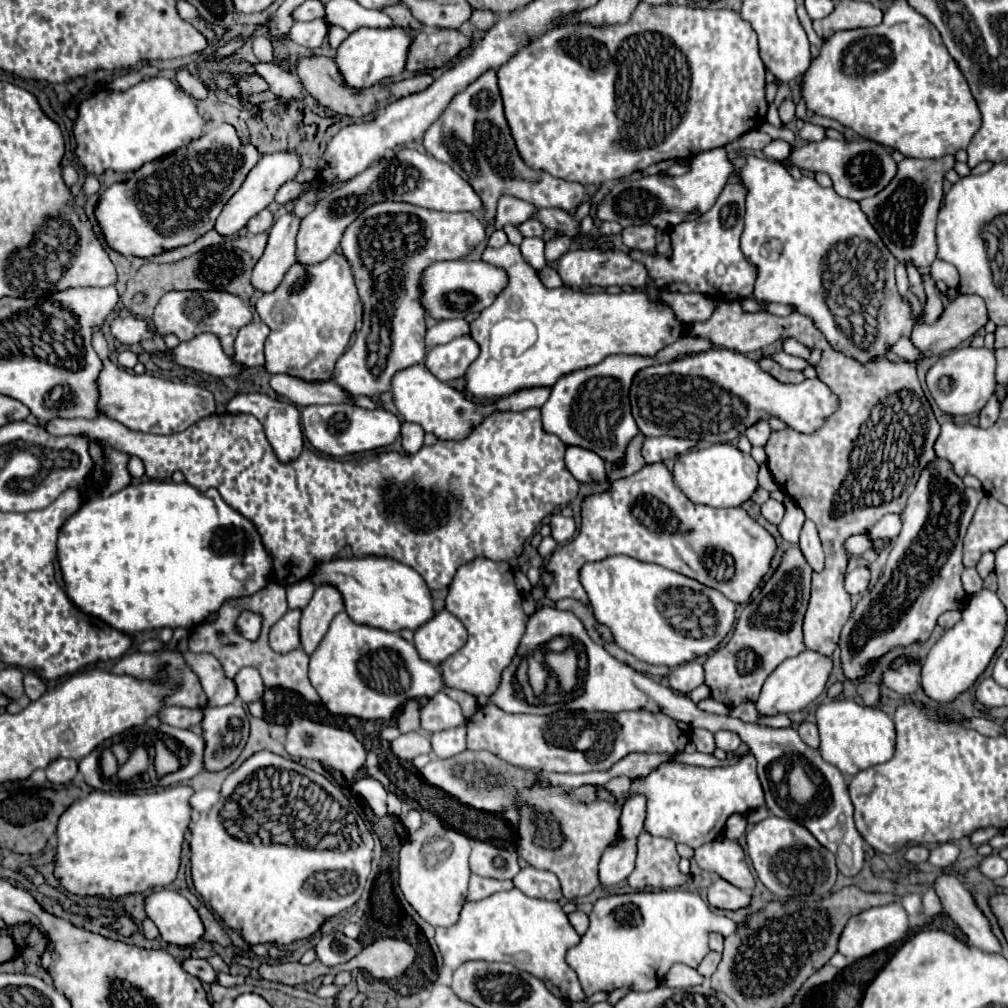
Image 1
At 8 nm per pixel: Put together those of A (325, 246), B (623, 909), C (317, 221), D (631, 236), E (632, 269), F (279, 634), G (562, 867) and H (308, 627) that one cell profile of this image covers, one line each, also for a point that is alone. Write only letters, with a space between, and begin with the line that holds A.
A C
B
D
E
F
G
H

